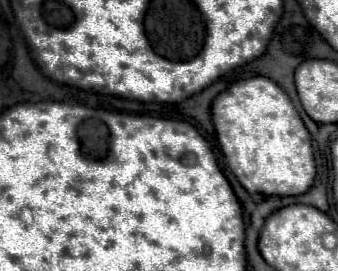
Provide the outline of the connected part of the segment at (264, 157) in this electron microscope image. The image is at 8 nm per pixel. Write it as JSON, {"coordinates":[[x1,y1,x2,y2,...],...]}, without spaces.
{"coordinates":[[249,77,219,93,211,107,217,141,227,167,249,193,303,195,315,179,315,159,309,131,289,95,267,77]]}

